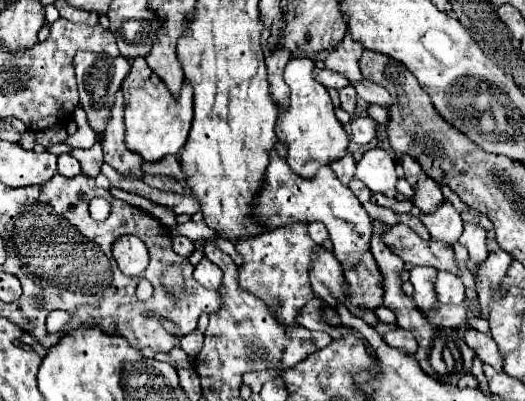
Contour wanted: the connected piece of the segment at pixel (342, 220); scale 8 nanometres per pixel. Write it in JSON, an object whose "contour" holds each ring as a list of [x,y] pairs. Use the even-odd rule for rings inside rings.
{"contour":[[[269,151],[269,165],[265,171],[265,181],[259,189],[259,195],[255,195],[253,205],[253,219],[263,227],[281,227],[295,221],[321,221],[327,231],[329,239],[333,243],[333,253],[339,259],[345,281],[349,283],[349,295],[355,305],[361,303],[361,307],[379,307],[383,303],[383,279],[377,269],[377,263],[369,251],[369,239],[371,239],[371,219],[357,201],[357,197],[351,193],[347,185],[343,185],[331,167],[319,167],[317,175],[313,179],[301,179],[299,175],[293,175],[287,161],[275,151]]]}

